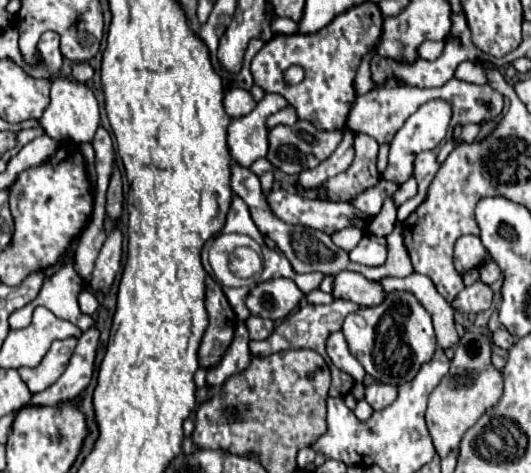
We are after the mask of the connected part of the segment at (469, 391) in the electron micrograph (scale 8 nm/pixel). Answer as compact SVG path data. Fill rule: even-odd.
M467 331L459 343L455 349L455 357L451 361L451 371L443 377L443 381L431 393L429 407L425 413L425 421L427 421L429 433L433 437L433 445L441 457L445 457L451 449L459 447L463 433L489 407L493 407L503 393L501 373L491 363L491 339L483 333ZM459 343L463 345L465 355L471 355L471 357L459 357Z

